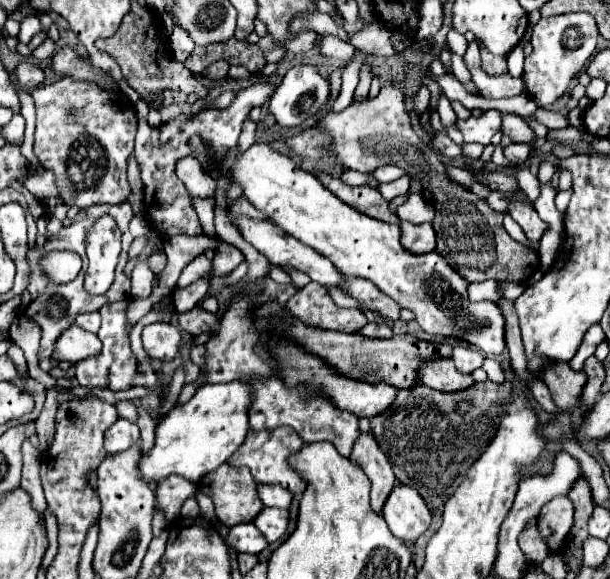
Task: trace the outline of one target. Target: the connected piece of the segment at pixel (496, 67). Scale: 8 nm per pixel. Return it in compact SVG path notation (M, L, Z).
M483 43L481 45L480 54L483 57L483 69L487 71L487 74L491 76L501 75L501 73L507 73L507 63L505 63L505 57L497 57L497 55L491 55Z

